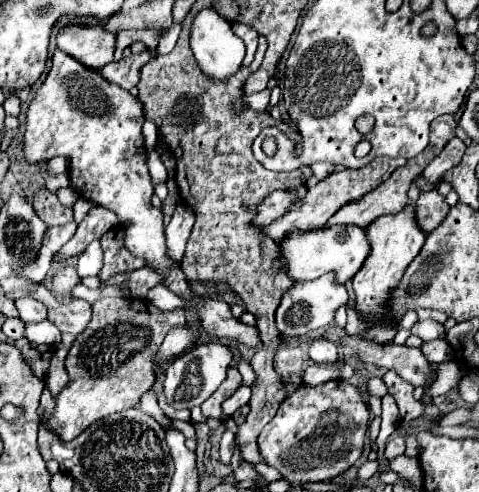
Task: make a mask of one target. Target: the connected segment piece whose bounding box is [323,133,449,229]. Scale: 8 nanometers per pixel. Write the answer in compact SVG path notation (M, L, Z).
M431 133L431 143L429 143L429 147L427 147L423 153L419 153L419 155L413 157L413 159L409 159L407 165L399 167L399 169L397 169L397 171L395 171L383 185L379 185L379 187L373 189L371 193L363 195L359 201L351 201L351 203L343 205L343 207L331 217L331 221L327 221L323 227L333 227L333 225L357 225L357 227L365 229L371 221L375 221L375 219L381 217L381 215L393 215L393 213L399 213L399 211L407 205L407 189L409 189L413 177L419 175L419 173L425 169L425 165L429 165L429 163L437 157L437 153L441 153L441 149L445 147L447 141L449 141L447 137L441 139L441 137L435 137L435 135Z

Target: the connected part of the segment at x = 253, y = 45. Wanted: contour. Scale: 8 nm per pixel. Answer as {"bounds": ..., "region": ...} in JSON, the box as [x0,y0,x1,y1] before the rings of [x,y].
{"bounds":[233,25,257,65],"region":[[[233,25],[233,33],[237,35],[237,37],[241,37],[243,39],[243,43],[245,43],[245,47],[247,47],[247,53],[245,53],[245,61],[243,61],[243,65],[249,65],[251,61],[253,61],[253,55],[255,55],[255,49],[257,49],[257,31],[253,29],[253,27],[249,27],[249,25]]]}

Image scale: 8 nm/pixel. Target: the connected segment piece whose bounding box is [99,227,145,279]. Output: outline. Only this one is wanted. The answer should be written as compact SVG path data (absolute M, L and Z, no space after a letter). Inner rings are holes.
M113 227L101 237L101 247L103 247L103 267L99 271L99 279L109 279L115 273L123 271L133 271L145 267L145 261L141 257L133 257L123 243L123 227Z

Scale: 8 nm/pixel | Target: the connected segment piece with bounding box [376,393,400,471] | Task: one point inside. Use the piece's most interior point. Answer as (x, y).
(390, 415)

